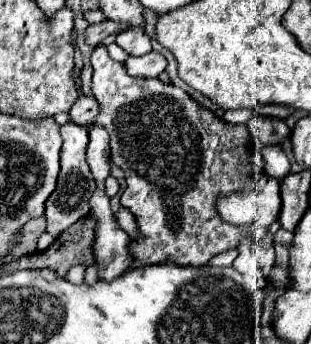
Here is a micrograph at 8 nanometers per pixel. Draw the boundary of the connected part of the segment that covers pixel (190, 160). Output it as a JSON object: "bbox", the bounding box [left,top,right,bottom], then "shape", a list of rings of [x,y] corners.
{"bbox":[91,44,267,270],"shape":[[[99,44],[91,56],[93,82],[91,90],[99,102],[99,114],[93,124],[103,126],[111,138],[111,162],[117,164],[127,178],[127,188],[121,194],[121,204],[129,208],[135,216],[139,230],[137,238],[129,240],[129,252],[133,256],[131,270],[149,264],[173,262],[179,266],[205,266],[213,256],[237,248],[239,240],[251,232],[253,242],[261,242],[267,228],[255,226],[233,226],[217,216],[217,200],[229,196],[229,192],[243,192],[253,178],[253,168],[249,162],[247,144],[251,142],[251,132],[245,124],[225,124],[213,112],[209,112],[209,130],[205,118],[201,116],[199,104],[187,96],[181,88],[173,84],[163,84],[159,78],[133,78],[127,74],[125,66],[113,62],[107,48]]]}

